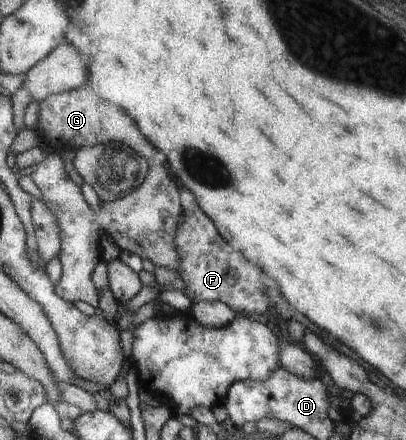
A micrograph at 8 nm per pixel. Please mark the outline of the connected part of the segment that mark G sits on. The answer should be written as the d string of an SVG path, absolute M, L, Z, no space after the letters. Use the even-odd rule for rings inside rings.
M88 84L48 95L39 105L40 115L36 130L40 132L40 142L48 144L54 150L53 153L61 154L61 151L68 149L77 151L116 141L134 148L144 159L152 158L156 154L156 148L140 134L134 120L122 108L108 104L108 100L95 93Z

